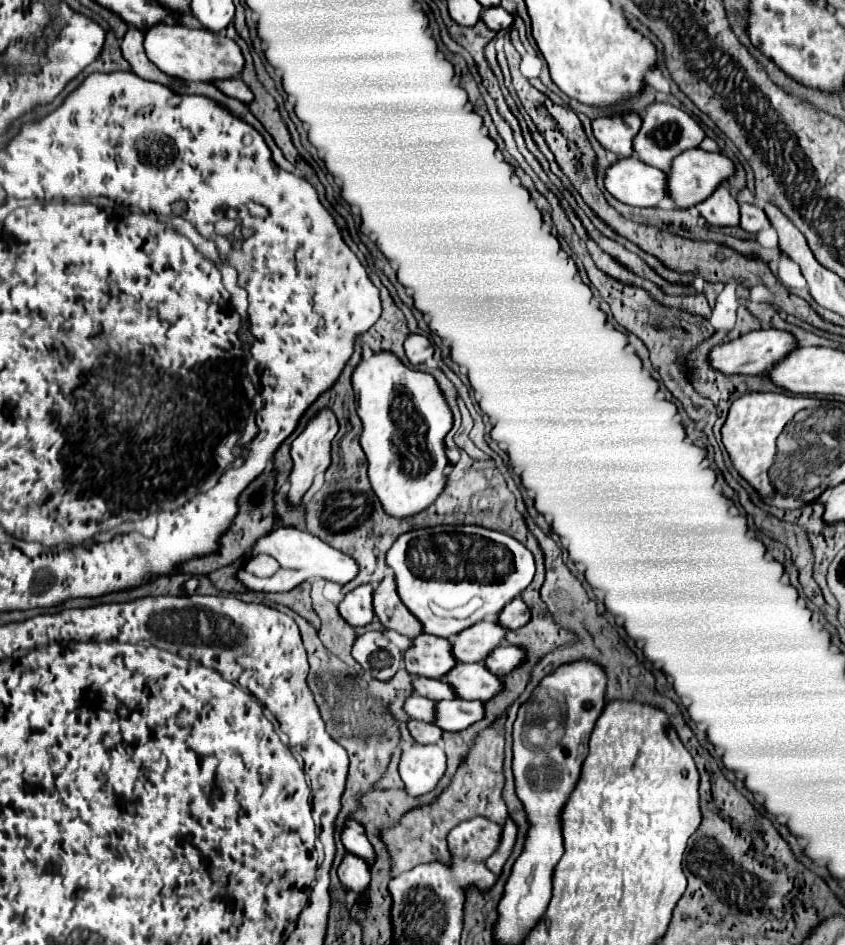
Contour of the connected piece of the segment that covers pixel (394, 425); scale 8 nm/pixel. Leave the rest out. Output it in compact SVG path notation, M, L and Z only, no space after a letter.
M377 352L369 360L361 360L353 372L353 392L357 414L363 422L361 448L369 460L371 488L383 504L383 510L393 518L407 518L427 510L447 486L449 460L445 456L443 438L453 426L453 414L437 380L419 370L407 368L393 352Z

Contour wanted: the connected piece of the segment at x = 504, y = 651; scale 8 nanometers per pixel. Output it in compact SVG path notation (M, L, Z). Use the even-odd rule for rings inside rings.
M497 646L487 658L485 658L485 666L497 674L497 676L507 676L513 670L517 670L523 662L527 660L525 650L523 648L515 648L515 646Z

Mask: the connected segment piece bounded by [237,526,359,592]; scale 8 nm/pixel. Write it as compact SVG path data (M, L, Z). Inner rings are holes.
M279 526L279 528L271 530L269 534L261 536L253 544L251 552L273 556L279 562L279 572L271 578L255 578L247 572L237 572L237 580L253 592L289 592L297 584L301 584L309 578L325 578L335 584L347 584L349 580L353 580L357 576L357 570L359 570L353 558L331 548L329 544L325 544L317 536L309 534L307 530L299 530L297 526Z

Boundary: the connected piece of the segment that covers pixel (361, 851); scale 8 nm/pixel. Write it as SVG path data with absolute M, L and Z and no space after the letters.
M355 820L347 822L345 830L341 832L341 840L343 840L343 846L347 848L347 852L351 852L353 856L359 856L369 866L375 862L377 856L375 856L373 846L369 846L369 840L365 836L365 828L361 828L361 824L357 824Z

